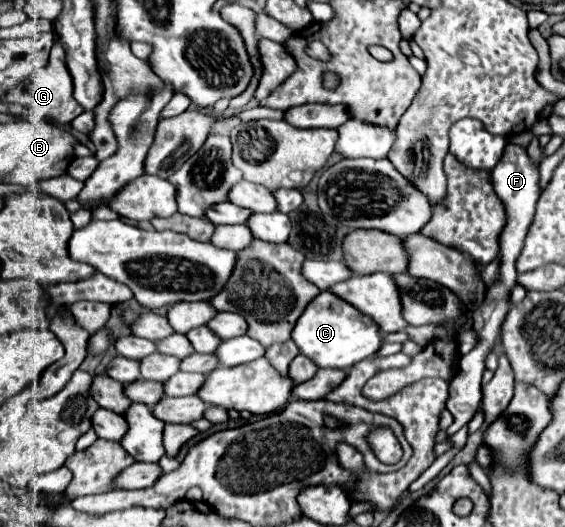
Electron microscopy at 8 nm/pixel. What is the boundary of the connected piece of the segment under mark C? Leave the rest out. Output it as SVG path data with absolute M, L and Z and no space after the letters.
M319 293L307 307L305 313L297 319L291 339L297 345L299 353L309 357L321 369L349 369L357 361L363 361L381 347L381 333L377 325L353 309L349 303L339 301L331 293Z

